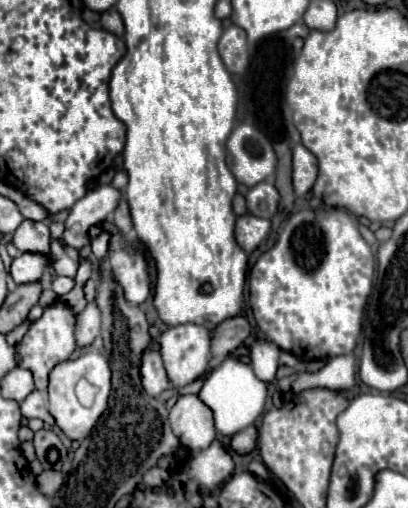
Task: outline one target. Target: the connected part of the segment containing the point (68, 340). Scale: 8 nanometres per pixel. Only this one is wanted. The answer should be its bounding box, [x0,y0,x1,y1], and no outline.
[16,300,76,390]

